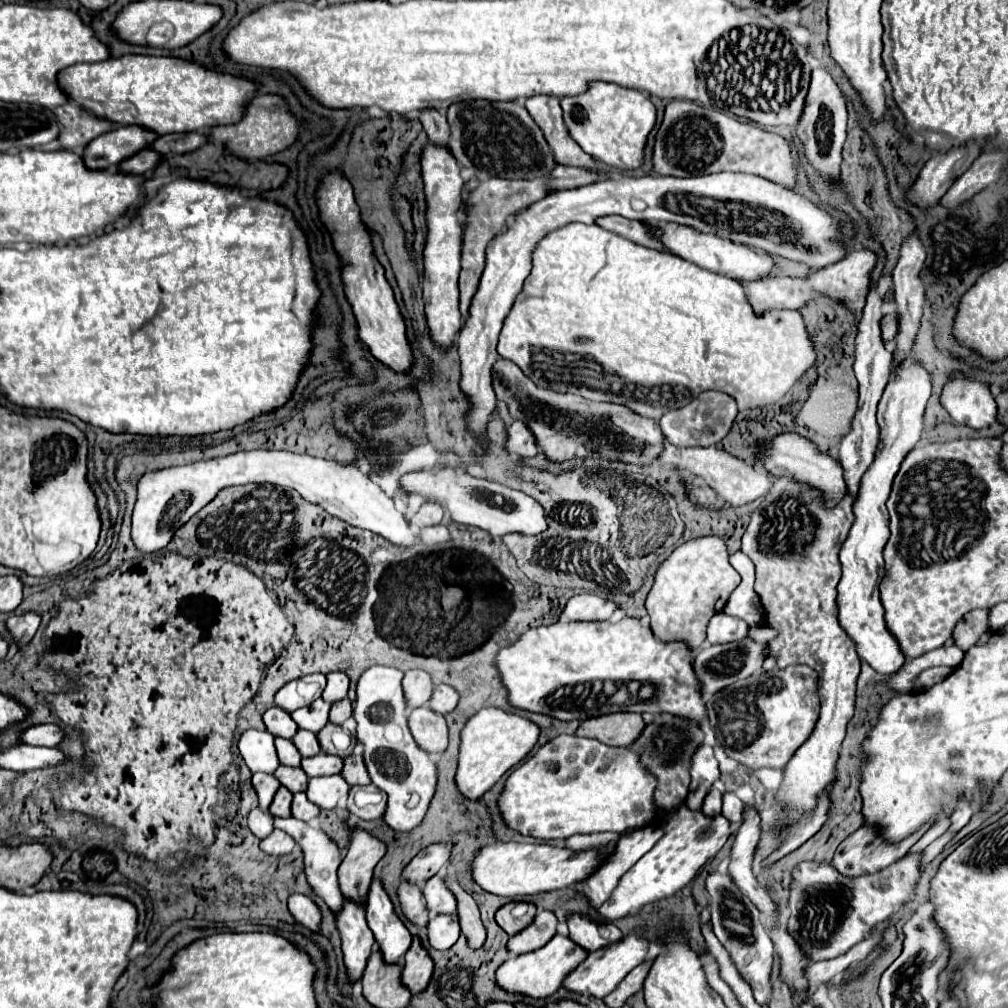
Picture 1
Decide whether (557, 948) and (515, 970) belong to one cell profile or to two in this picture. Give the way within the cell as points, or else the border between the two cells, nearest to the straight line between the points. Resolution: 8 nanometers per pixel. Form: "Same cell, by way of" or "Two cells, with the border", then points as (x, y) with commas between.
Same cell, by way of (555, 960), (516, 974)

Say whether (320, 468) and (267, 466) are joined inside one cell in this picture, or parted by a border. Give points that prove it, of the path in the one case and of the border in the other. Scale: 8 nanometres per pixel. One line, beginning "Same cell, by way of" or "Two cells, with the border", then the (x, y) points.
Same cell, by way of (293, 470)

